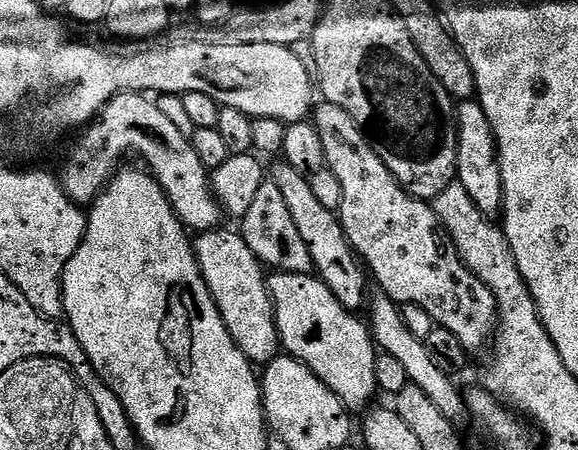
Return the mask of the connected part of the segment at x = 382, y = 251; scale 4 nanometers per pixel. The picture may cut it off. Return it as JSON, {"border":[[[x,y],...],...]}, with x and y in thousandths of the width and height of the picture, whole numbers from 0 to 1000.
{"border":[[[552,227],[542,240],[540,271],[554,296],[554,313],[561,322],[564,369],[574,384],[581,384],[588,420],[595,427],[588,471],[595,518],[612,547],[621,578],[637,596],[645,627],[649,620],[661,636],[656,638],[659,653],[680,664],[690,678],[699,673],[727,678],[727,687],[746,698],[756,724],[775,731],[775,740],[789,740],[789,751],[794,753],[796,767],[803,767],[808,784],[834,780],[839,771],[843,778],[849,769],[855,738],[862,731],[858,660],[848,649],[844,633],[837,633],[837,624],[830,624],[803,589],[803,580],[789,562],[789,544],[772,520],[765,493],[754,482],[749,458],[718,433],[708,433],[689,409],[671,367],[657,358],[626,284],[616,278],[616,269],[609,269],[600,247],[588,242],[588,233]]]}

